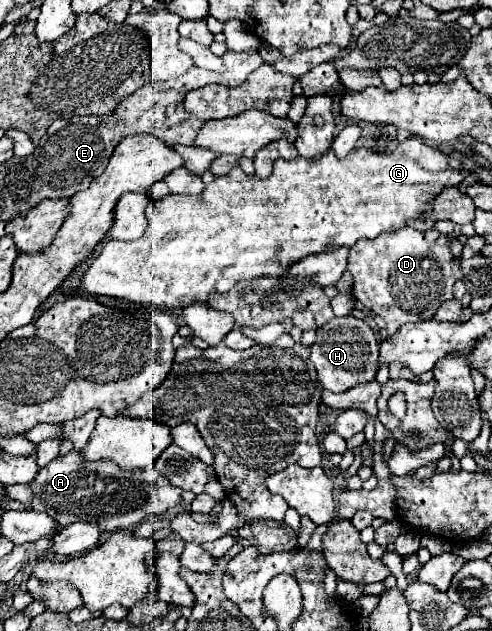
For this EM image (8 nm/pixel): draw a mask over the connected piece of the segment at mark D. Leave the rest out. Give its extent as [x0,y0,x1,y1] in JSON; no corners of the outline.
[349,227,461,335]

